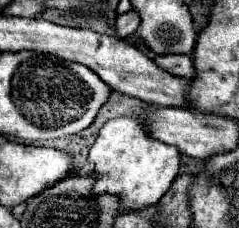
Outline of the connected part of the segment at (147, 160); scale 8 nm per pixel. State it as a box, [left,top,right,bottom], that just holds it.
[88,109,180,211]

